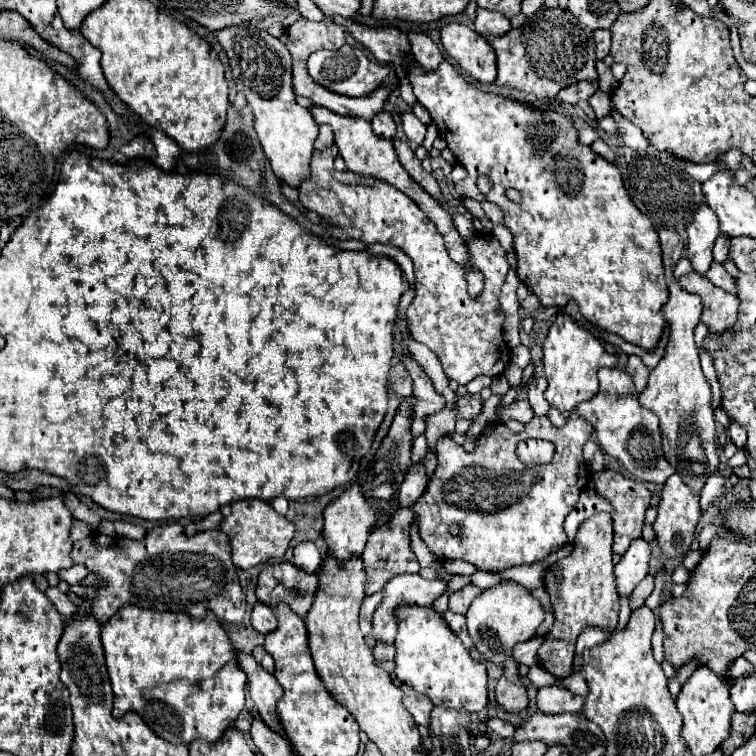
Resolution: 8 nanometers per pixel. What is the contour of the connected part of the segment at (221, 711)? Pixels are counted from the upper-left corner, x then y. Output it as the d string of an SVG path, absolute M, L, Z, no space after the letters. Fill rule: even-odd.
M125 604L125 608L101 628L101 642L115 694L115 718L133 710L163 740L171 744L189 744L197 738L217 742L243 710L247 676L237 664L237 652L213 612L203 620L195 620L185 612L157 612Z

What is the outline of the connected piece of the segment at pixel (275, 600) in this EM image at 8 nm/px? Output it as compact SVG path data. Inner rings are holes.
M291 562L267 564L257 580L257 598L267 606L285 602L299 616L305 616L313 604L317 574L307 574Z

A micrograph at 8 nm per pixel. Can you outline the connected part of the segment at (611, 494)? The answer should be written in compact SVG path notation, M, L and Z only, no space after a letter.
M601 470L595 474L595 488L597 492L613 502L615 514L613 514L613 528L615 528L615 542L613 542L613 552L615 554L623 554L629 544L637 538L641 538L641 528L643 528L643 518L647 508L651 506L651 492L647 490L647 486L639 480L627 478L615 470Z

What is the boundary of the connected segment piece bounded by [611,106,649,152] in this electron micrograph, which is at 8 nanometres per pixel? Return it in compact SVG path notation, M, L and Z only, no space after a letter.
M611 106L611 116L613 120L617 122L617 134L623 138L623 144L629 146L631 150L637 150L637 152L643 152L649 148L649 142L643 138L641 130L637 126L633 126L631 122L627 122L627 118L623 118L615 106Z

